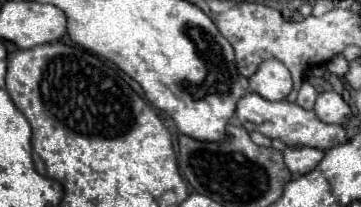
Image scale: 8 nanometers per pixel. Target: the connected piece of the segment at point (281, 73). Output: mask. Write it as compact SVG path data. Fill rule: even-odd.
M268 59L250 77L250 89L268 101L282 101L292 91L290 71L280 61Z

